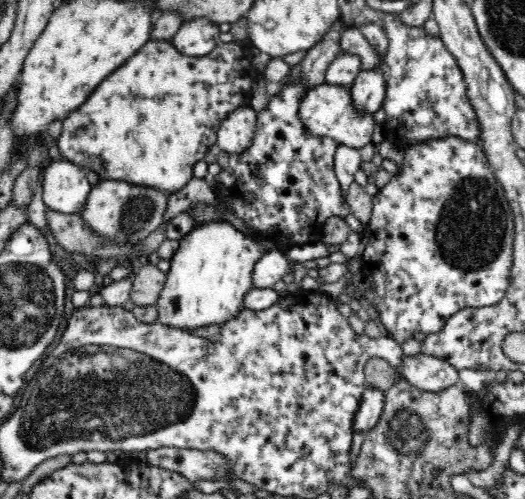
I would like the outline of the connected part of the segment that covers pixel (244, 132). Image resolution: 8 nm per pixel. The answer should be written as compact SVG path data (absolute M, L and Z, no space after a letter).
M249 103L240 105L232 109L220 123L215 143L226 152L242 152L252 142L256 126L256 110Z

